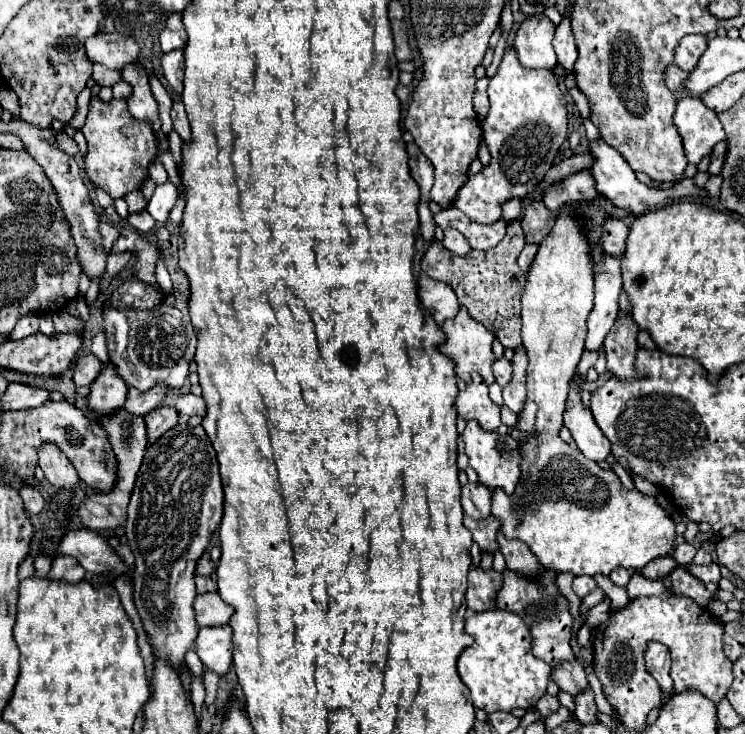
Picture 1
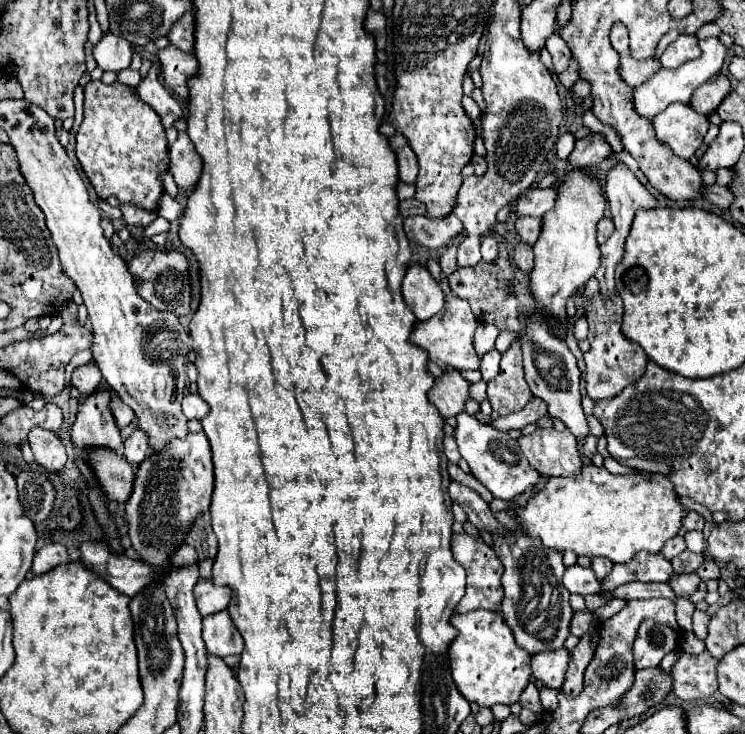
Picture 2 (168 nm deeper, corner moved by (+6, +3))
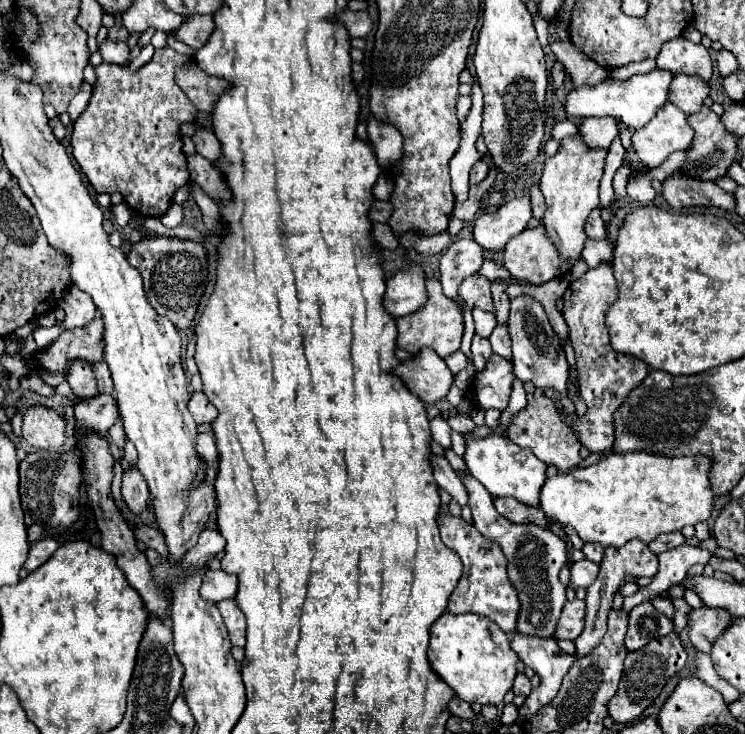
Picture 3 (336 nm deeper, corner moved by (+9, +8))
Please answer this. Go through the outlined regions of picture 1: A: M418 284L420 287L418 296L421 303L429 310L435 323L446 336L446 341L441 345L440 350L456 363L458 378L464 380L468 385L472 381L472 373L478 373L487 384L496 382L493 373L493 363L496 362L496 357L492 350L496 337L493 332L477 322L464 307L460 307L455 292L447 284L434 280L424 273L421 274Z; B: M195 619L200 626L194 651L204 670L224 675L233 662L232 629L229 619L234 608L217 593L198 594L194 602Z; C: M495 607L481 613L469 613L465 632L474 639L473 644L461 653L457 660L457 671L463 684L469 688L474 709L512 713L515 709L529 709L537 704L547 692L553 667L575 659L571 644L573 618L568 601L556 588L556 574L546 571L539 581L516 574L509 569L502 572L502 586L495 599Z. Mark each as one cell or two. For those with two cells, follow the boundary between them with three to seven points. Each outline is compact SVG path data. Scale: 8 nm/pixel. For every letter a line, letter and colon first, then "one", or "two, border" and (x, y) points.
A: two, border (460, 307), (458, 312), (452, 318), (447, 319), (440, 327)
B: two, border (228, 623), (214, 625), (200, 628)
C: two, border (496, 608), (513, 611), (523, 620), (529, 627), (532, 652), (552, 667)

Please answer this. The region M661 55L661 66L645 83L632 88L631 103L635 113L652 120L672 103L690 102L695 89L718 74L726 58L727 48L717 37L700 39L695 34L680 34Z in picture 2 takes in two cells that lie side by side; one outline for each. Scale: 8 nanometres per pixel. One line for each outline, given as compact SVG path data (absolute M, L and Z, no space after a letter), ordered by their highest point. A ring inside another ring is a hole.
M680 34L678 37L661 55L662 68L676 69L687 61L699 58L702 54L695 34Z
M717 37L700 39L698 41L702 54L699 58L680 65L676 69L661 68L658 73L654 73L645 83L632 88L631 103L635 113L652 120L656 115L665 111L672 103L690 102L695 89L698 89L705 81L710 81L711 77L718 74L726 58L727 48L724 47Z

